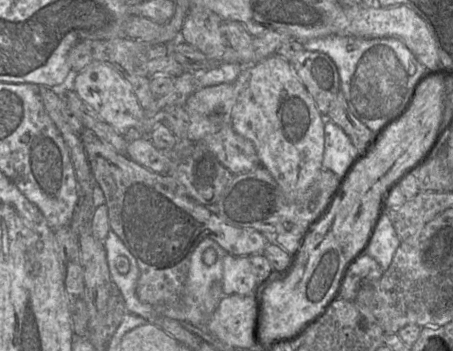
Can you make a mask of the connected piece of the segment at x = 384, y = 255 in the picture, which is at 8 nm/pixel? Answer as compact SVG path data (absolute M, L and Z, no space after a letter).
M386 213L379 219L363 252L372 257L384 272L390 266L400 244L401 241Z

